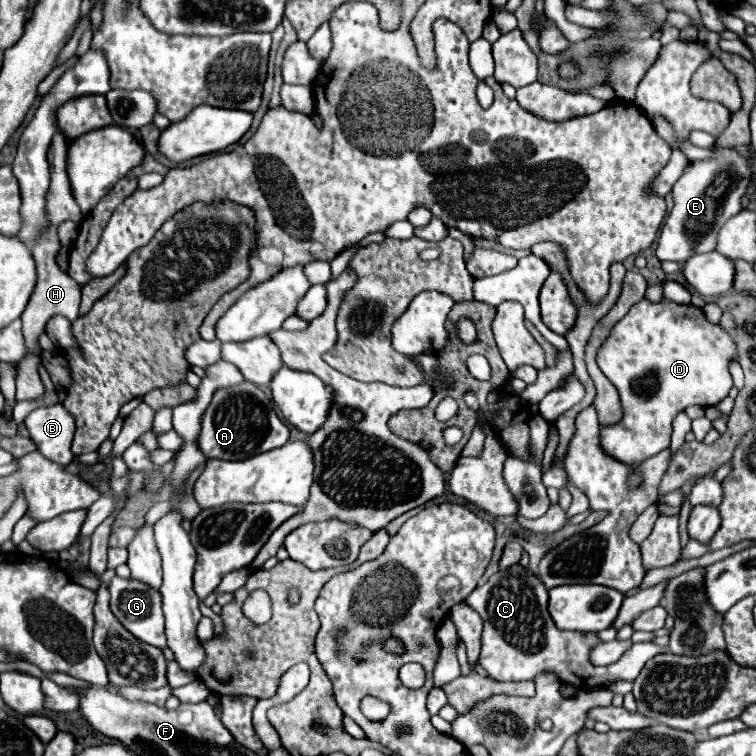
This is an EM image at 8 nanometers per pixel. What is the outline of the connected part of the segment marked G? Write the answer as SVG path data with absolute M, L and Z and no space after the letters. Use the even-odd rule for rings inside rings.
M113 577L113 581L109 583L109 593L111 593L111 611L115 613L117 621L131 633L135 635L139 641L165 649L167 647L167 639L165 639L165 619L163 619L163 611L161 611L161 597L155 589L151 589L149 585L135 581L135 579L121 579L121 577Z

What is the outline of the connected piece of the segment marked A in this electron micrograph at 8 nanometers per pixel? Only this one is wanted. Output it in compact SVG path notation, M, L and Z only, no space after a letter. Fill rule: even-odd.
M253 383L219 389L203 415L199 447L209 459L247 459L271 449L279 449L289 441L289 427L277 417L271 399Z

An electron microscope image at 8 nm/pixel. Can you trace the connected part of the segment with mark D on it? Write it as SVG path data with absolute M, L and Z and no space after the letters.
M641 299L613 327L611 335L599 349L599 367L603 369L607 379L611 379L613 385L617 387L623 407L623 419L619 423L600 426L600 445L605 449L605 453L631 467L643 463L645 459L669 447L671 423L679 411L683 411L689 405L703 405L703 407L715 405L729 393L729 389L733 387L729 361L733 357L735 357L733 339L719 325L711 325L701 309L693 305L679 305L665 299L659 303Z

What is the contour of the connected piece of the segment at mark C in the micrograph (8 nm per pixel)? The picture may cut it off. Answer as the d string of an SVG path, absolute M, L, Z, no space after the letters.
M519 563L511 569L497 571L465 601L483 617L479 663L495 681L533 681L539 673L549 671L555 673L561 683L573 685L575 689L609 687L617 681L633 681L651 657L665 651L665 647L653 643L637 643L627 649L617 663L605 667L593 665L589 655L593 647L601 643L599 635L557 629L547 611L547 587L529 567Z

